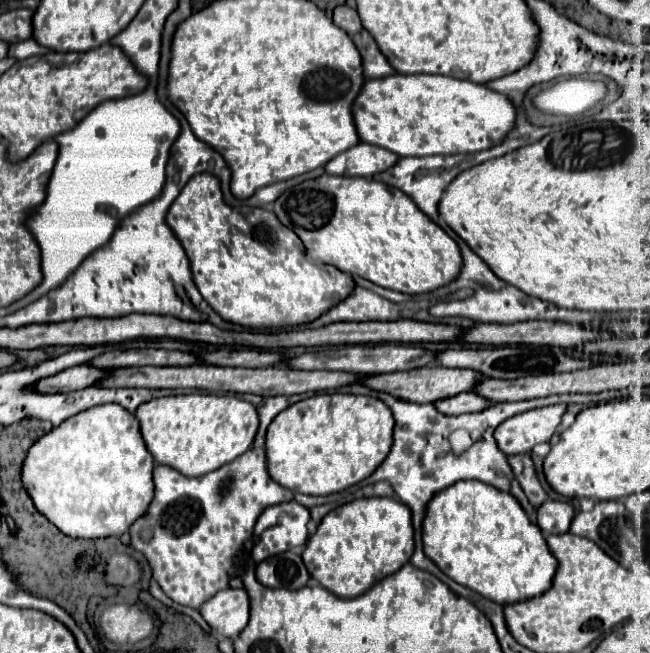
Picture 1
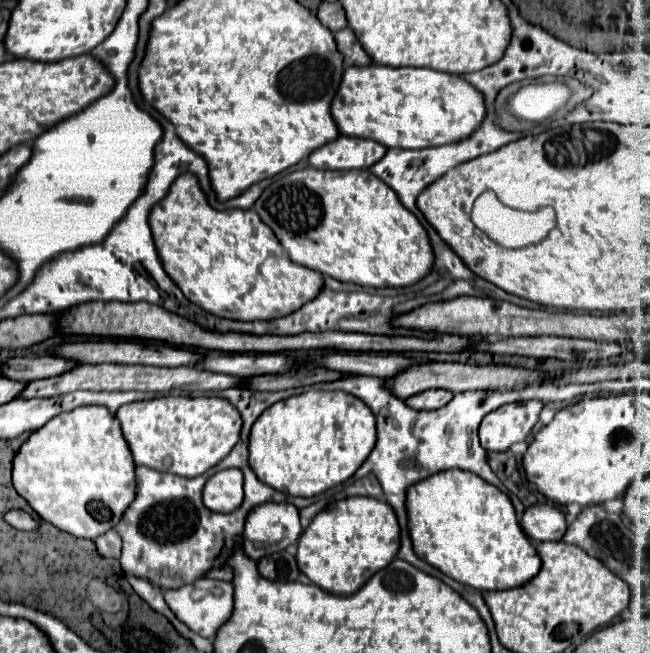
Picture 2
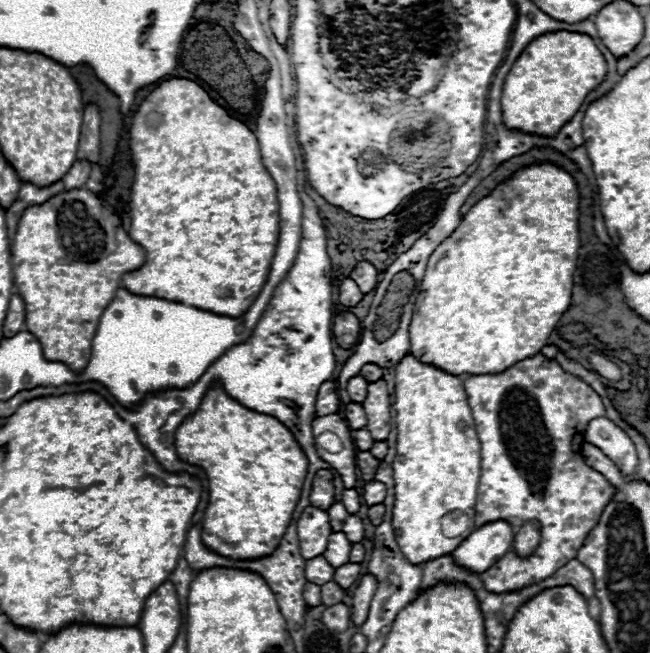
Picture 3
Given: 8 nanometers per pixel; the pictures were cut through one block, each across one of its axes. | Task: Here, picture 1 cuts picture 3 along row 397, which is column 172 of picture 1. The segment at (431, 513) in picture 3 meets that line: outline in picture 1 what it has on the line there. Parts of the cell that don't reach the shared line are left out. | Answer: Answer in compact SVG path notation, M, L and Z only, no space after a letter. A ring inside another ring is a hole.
M193 392L192 394L180 394L180 396L162 396L154 398L136 410L136 418L140 420L140 430L144 436L144 442L154 456L158 464L166 464L182 472L184 476L202 476L206 472L218 470L220 466L236 460L242 456L254 442L258 432L258 410L254 404L242 400L235 394L222 395L208 394L205 392Z

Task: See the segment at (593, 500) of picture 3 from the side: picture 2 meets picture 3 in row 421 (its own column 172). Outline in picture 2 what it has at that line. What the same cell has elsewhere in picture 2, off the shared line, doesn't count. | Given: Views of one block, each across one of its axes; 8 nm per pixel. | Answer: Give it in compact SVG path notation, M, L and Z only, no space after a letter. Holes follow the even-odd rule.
M240 442L216 468L208 470L206 476L180 478L176 474L156 472L148 466L136 468L138 492L136 500L124 512L116 532L122 538L122 554L119 559L123 572L144 578L160 590L178 590L184 584L192 584L204 578L212 568L227 563L234 548L234 538L244 532L244 522L250 510L264 502L284 502L286 496L280 490L258 480L248 464L248 444ZM240 468L244 474L244 502L230 514L210 512L202 504L202 488L218 470Z

